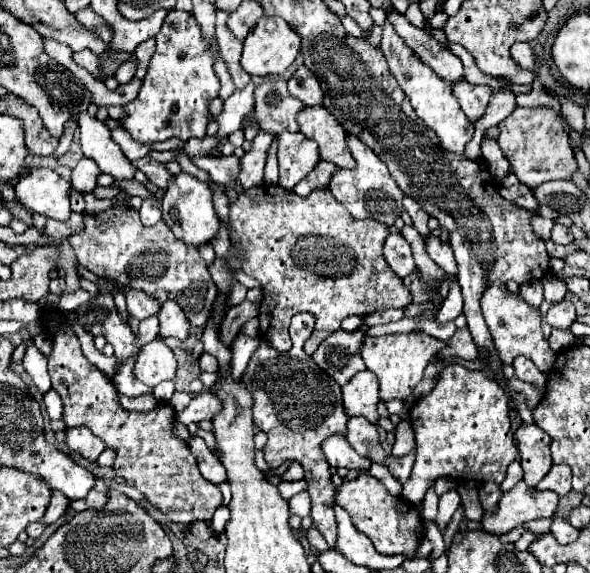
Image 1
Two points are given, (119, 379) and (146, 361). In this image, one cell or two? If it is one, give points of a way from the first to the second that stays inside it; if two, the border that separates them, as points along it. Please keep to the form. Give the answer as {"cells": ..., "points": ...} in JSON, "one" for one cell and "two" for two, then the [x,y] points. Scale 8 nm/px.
{"cells":"two","points":[[136,358],[133,367],[134,378],[137,378],[141,383],[144,383],[145,385],[154,388]]}

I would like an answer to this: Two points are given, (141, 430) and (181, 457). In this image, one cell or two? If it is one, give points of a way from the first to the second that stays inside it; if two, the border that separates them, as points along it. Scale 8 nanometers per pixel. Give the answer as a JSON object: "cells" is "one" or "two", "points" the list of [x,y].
{"cells":"one","points":[[163,446]]}

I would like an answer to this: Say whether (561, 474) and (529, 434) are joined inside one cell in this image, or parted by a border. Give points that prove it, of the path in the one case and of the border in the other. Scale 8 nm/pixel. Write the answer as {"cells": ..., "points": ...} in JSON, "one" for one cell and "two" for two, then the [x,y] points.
{"cells":"two","points":[[535,488],[536,484],[541,482],[541,479],[549,473],[554,464]]}

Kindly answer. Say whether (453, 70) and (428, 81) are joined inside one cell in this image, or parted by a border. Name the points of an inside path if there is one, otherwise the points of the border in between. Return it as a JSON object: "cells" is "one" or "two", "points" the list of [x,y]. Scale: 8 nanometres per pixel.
{"cells":"two","points":[[399,36],[407,44],[409,50],[413,51],[413,55],[420,59],[420,62],[428,65],[440,78],[450,82]]}

